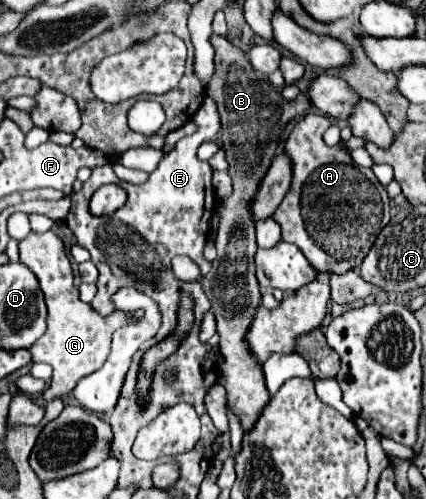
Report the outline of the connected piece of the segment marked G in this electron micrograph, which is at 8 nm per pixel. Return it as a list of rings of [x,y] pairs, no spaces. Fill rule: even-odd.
[[[31,231],[21,243],[19,243],[19,251],[21,251],[21,263],[25,263],[37,277],[39,287],[45,295],[45,303],[49,309],[49,317],[47,317],[47,331],[31,345],[31,355],[33,361],[37,363],[49,363],[53,367],[53,379],[51,385],[47,389],[45,399],[63,399],[65,395],[69,395],[77,381],[85,375],[91,375],[93,371],[97,371],[105,359],[109,357],[111,351],[111,335],[127,323],[127,317],[123,311],[117,310],[107,317],[103,317],[87,303],[83,303],[79,299],[79,291],[73,285],[73,271],[71,271],[71,263],[65,255],[65,247],[63,241],[53,233],[53,231],[45,231],[45,233],[35,233]]]

